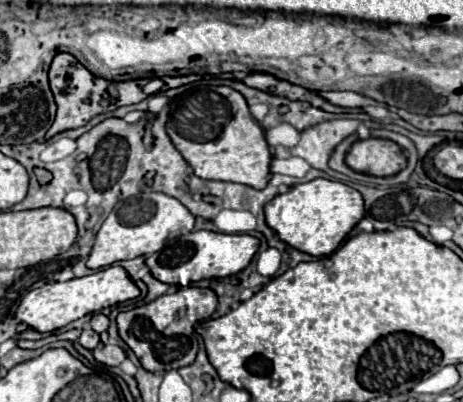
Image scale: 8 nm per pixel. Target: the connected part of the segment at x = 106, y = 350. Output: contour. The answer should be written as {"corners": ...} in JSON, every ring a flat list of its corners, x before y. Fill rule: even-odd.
{"corners":[[98,344,94,350,92,350,94,358,104,364,104,366,120,366,124,360,126,360,126,354,120,346,116,344]]}

